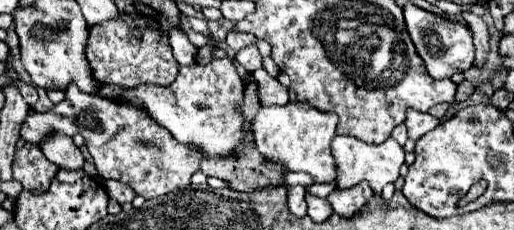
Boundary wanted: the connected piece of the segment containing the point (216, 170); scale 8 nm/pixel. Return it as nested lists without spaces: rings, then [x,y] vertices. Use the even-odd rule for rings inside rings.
[[[246,122],[244,126],[246,132],[246,144],[242,144],[242,148],[238,148],[238,156],[230,156],[230,158],[202,158],[200,162],[200,172],[206,176],[216,176],[220,180],[228,182],[230,190],[236,192],[254,192],[266,186],[286,186],[284,184],[284,176],[286,176],[286,168],[282,168],[280,164],[274,164],[274,160],[266,160],[266,156],[262,156],[256,148],[254,148],[254,134],[252,134],[252,122]]]

